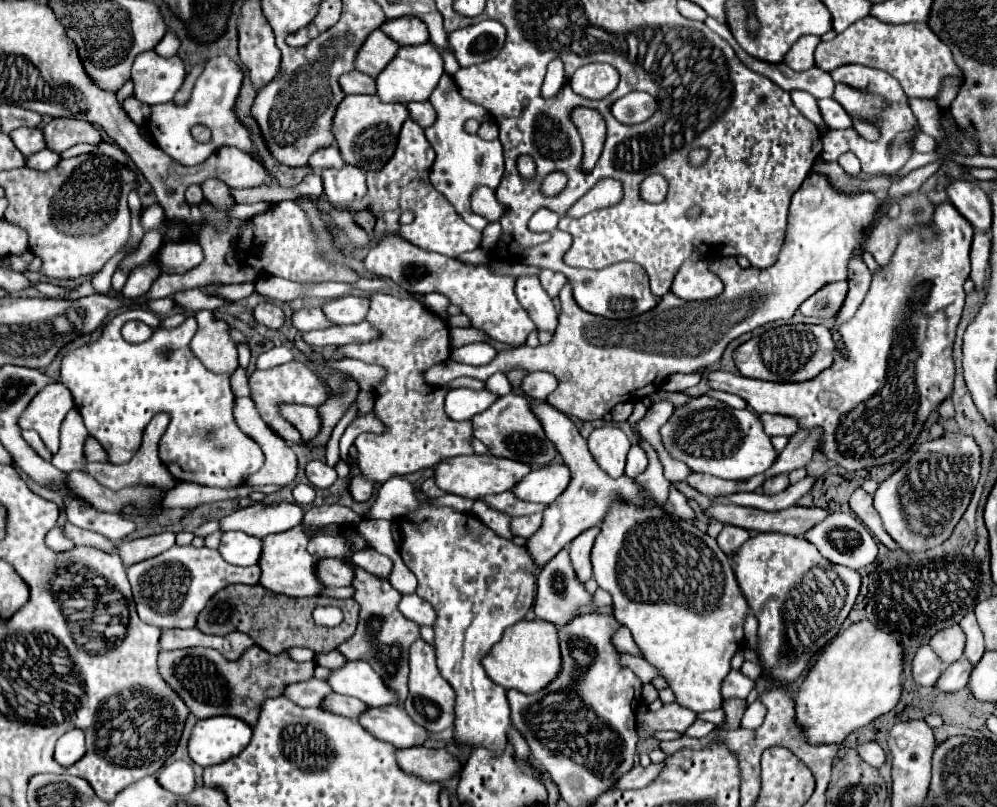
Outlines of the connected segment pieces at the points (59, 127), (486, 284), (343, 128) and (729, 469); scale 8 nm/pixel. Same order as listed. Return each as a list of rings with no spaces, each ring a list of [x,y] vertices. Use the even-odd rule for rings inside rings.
[[[54,118],[44,126],[44,132],[48,148],[54,148],[56,152],[64,152],[78,142],[88,142],[88,144],[102,142],[102,134],[96,126],[74,118]]]
[[[384,236],[368,252],[364,266],[372,276],[390,278],[410,294],[420,294],[420,296],[430,292],[446,294],[452,300],[452,304],[458,304],[462,312],[472,320],[474,328],[486,332],[490,338],[498,342],[522,344],[526,342],[528,334],[536,330],[536,324],[530,320],[526,310],[522,310],[522,306],[516,300],[514,278],[492,274],[488,264],[470,266],[460,260],[452,260],[436,252],[426,252],[418,246],[410,246],[406,244],[406,240],[398,236]]]
[[[346,96],[334,116],[332,132],[346,164],[358,164],[364,170],[382,168],[394,154],[398,132],[408,118],[404,104],[384,104],[378,96]]]
[[[696,396],[688,406],[676,408],[674,416],[662,428],[662,440],[666,450],[686,462],[694,472],[706,472],[726,480],[746,480],[762,474],[778,456],[756,412],[748,408],[734,410],[710,396]]]

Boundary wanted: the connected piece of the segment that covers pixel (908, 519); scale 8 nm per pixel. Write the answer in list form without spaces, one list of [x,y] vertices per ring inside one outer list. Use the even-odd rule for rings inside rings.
[[[944,434],[936,440],[928,440],[920,444],[908,462],[904,462],[894,474],[890,474],[884,482],[880,482],[878,490],[874,492],[874,508],[878,510],[886,532],[898,542],[898,546],[906,552],[920,552],[922,548],[932,548],[942,544],[966,512],[972,492],[976,488],[980,476],[980,446],[974,438],[966,434]]]

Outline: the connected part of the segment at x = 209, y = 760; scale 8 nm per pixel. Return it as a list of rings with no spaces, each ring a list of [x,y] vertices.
[[[212,716],[196,722],[188,752],[196,764],[208,768],[238,756],[248,746],[250,738],[252,728],[240,718]]]

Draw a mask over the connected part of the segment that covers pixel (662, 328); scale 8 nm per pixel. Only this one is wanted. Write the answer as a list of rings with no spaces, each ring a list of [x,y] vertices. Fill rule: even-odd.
[[[812,172],[792,196],[786,242],[770,268],[740,268],[736,258],[718,258],[710,264],[710,270],[724,282],[720,296],[702,300],[692,308],[680,308],[678,296],[668,292],[660,298],[660,304],[646,314],[628,320],[606,320],[584,312],[572,296],[570,282],[566,282],[558,294],[562,312],[550,344],[500,352],[494,362],[486,366],[446,360],[438,366],[430,366],[422,376],[428,384],[442,386],[460,376],[472,376],[484,382],[494,372],[508,372],[512,368],[526,368],[528,372],[544,370],[558,378],[558,388],[548,396],[550,404],[580,420],[600,420],[618,402],[644,398],[660,390],[664,380],[676,372],[690,374],[716,364],[728,342],[744,332],[766,322],[792,318],[798,306],[822,286],[846,280],[848,262],[854,256],[860,258],[864,252],[870,252],[880,266],[890,264],[900,236],[914,228],[918,220],[922,220],[922,226],[928,226],[934,214],[934,204],[924,192],[904,196],[900,206],[902,214],[890,218],[886,212],[882,214],[882,200],[874,192],[840,192],[824,174]],[[914,208],[920,208],[922,214],[914,216]]]

